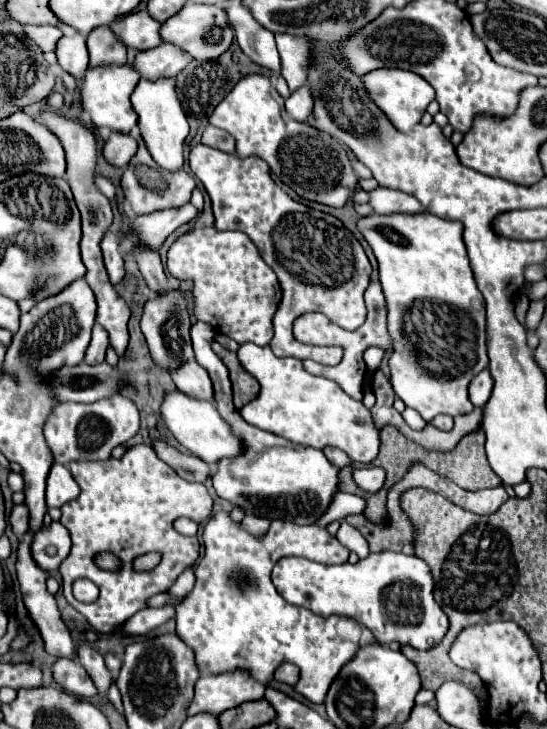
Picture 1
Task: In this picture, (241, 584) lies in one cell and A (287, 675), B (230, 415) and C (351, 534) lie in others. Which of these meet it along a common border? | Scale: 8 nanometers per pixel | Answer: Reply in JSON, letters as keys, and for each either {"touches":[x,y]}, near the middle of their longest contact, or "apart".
{"A":{"touches":[294,665]},"B":{"touches":[293,522]},"C":{"touches":[342,544]}}

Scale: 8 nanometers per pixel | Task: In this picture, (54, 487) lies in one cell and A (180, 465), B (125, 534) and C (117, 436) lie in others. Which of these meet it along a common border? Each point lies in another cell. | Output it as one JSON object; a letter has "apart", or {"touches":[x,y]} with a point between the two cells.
{"A":"apart","B":{"touches":[76,483]},"C":{"touches":[61,463]}}

